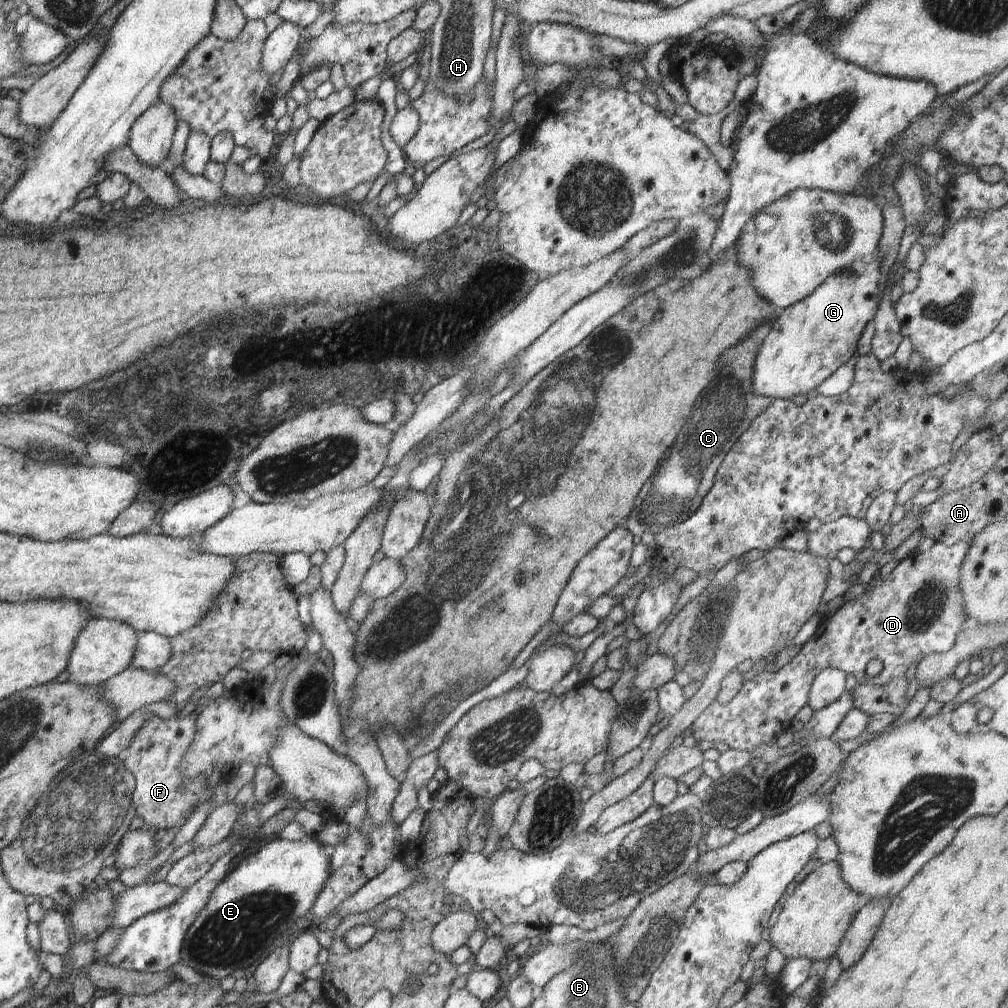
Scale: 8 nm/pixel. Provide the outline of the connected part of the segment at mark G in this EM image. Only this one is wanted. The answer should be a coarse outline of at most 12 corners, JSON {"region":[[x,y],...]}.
{"region":[[876,254],[784,309],[758,350],[753,394],[818,390],[875,318]]}

